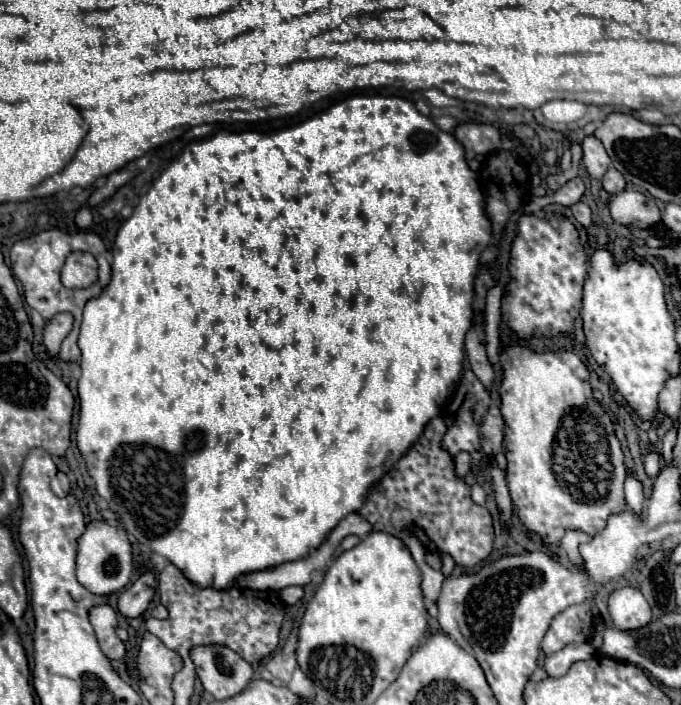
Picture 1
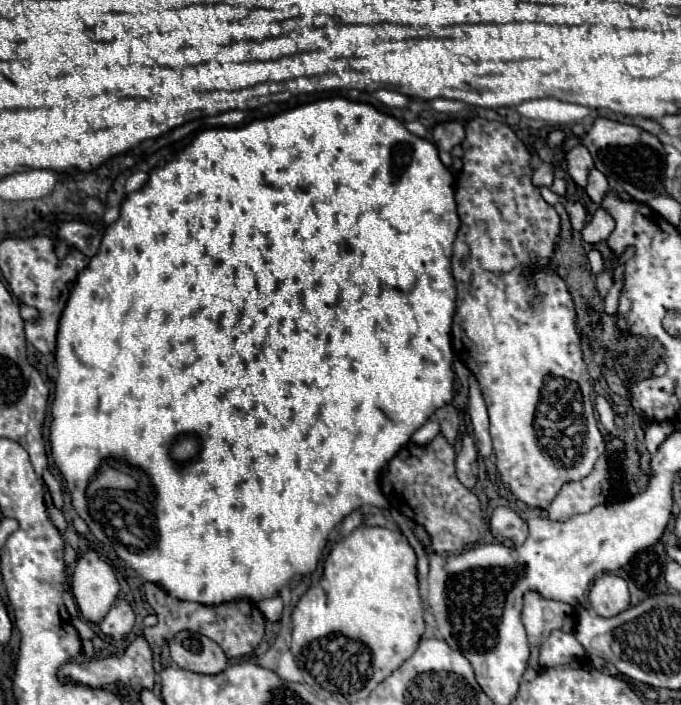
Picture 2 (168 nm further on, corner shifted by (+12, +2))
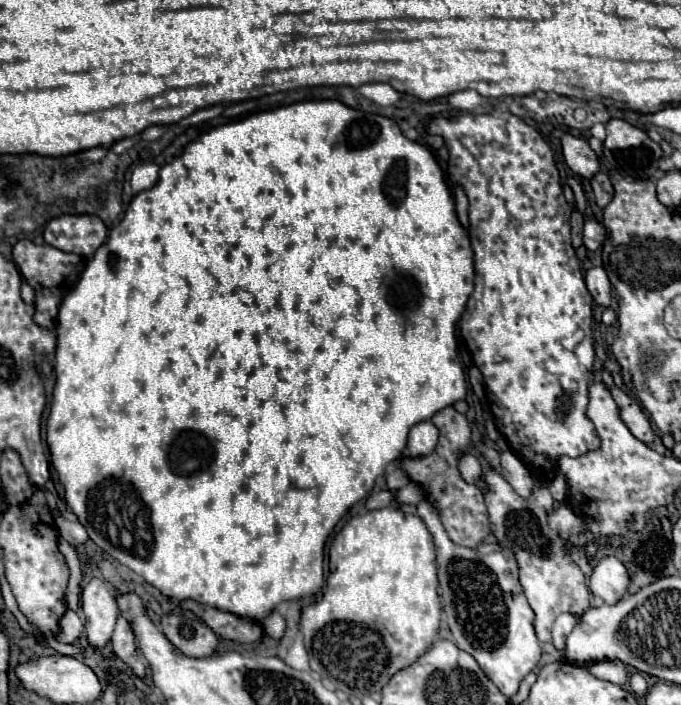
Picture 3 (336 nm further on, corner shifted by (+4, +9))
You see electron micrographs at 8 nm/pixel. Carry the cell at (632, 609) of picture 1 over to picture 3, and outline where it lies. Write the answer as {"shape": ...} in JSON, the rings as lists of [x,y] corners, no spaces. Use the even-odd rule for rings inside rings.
{"shape":[[[604,556],[592,570],[588,588],[594,596],[600,596],[606,604],[618,602],[630,584],[630,576],[624,564],[614,556]]]}

